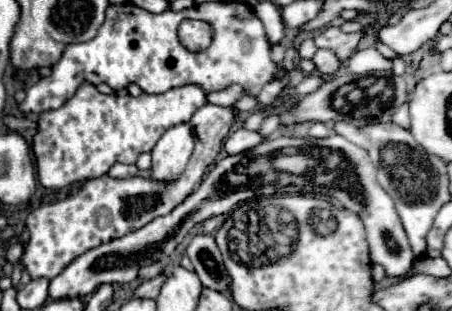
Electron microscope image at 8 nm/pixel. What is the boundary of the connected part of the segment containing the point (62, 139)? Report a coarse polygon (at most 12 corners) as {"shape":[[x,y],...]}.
{"shape":[[199,85],[103,95],[39,117],[43,187],[135,163],[207,103]]}

